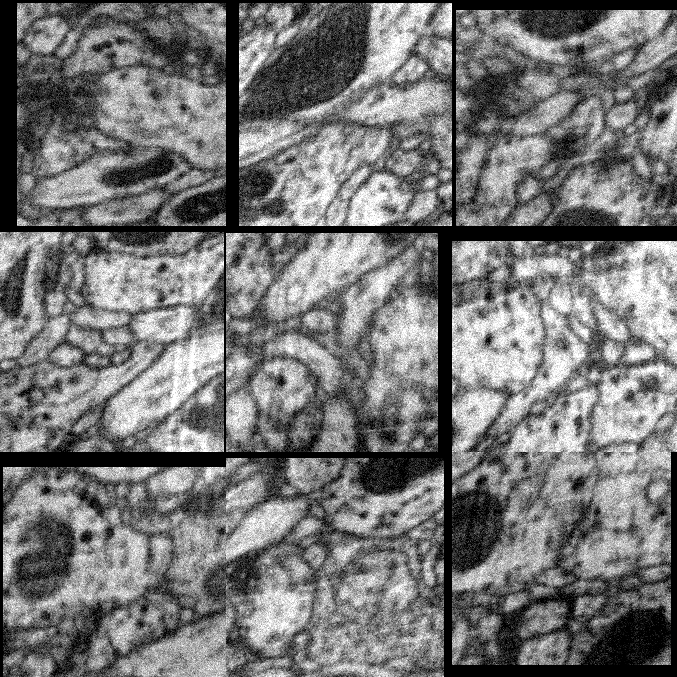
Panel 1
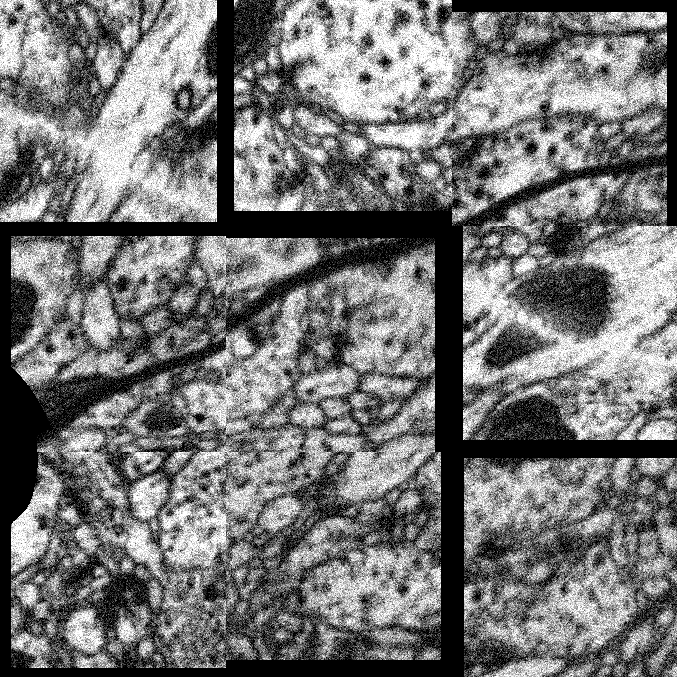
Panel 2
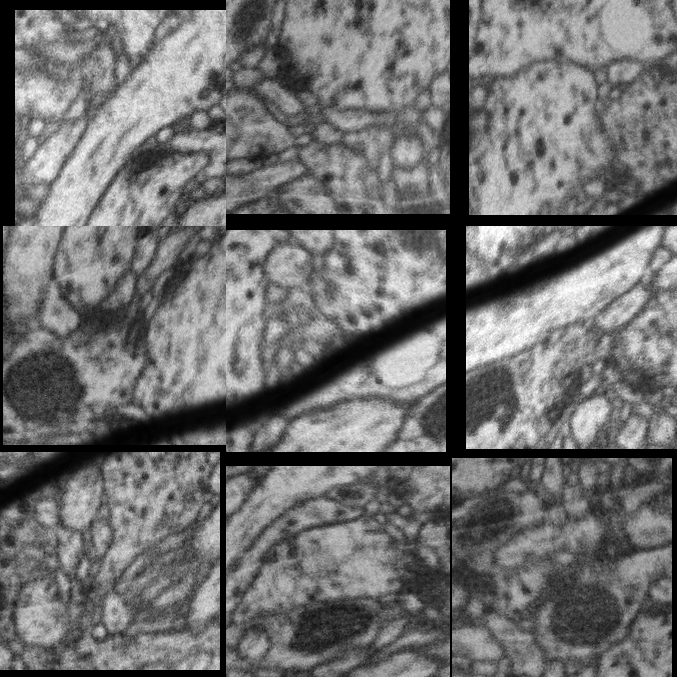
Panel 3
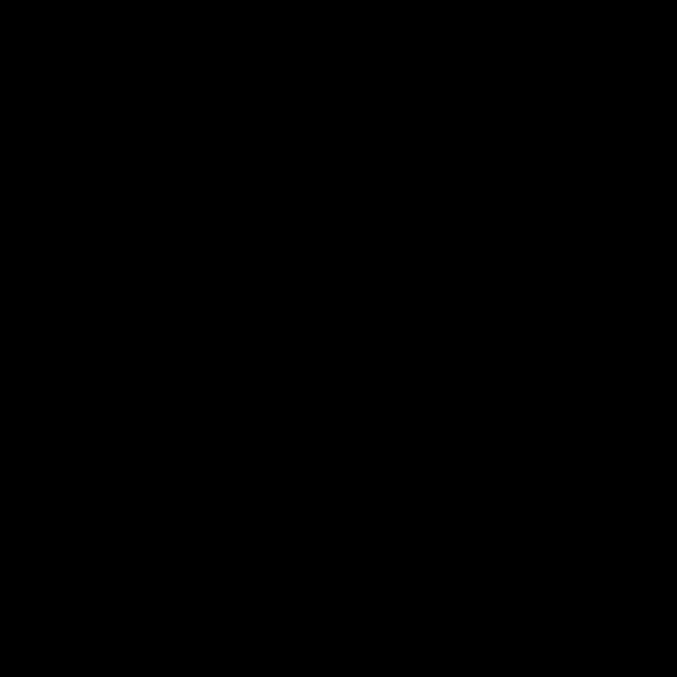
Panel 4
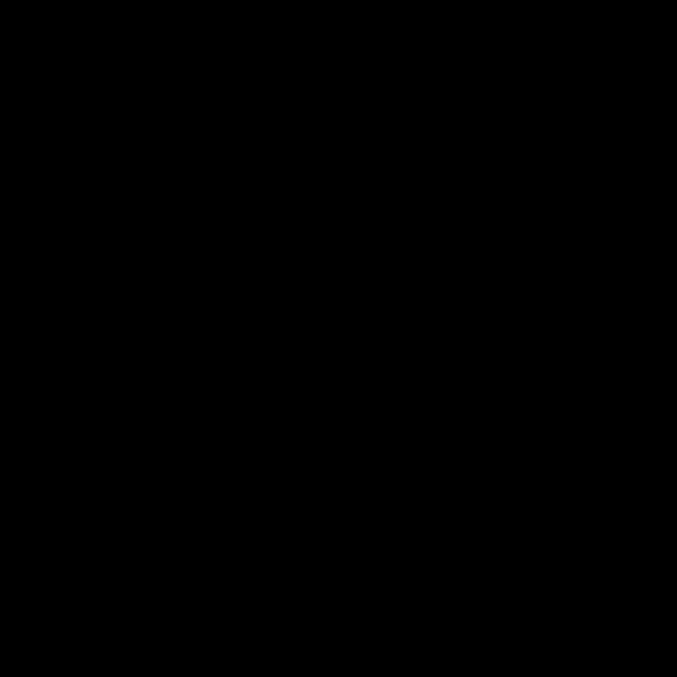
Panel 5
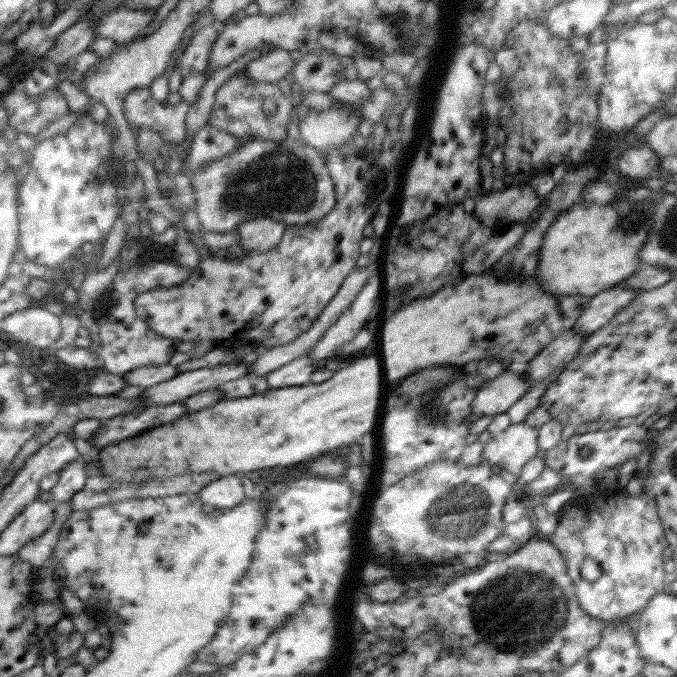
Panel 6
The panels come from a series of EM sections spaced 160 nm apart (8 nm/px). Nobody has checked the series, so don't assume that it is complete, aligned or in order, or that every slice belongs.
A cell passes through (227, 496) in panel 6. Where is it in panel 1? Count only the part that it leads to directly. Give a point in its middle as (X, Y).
(47, 35)

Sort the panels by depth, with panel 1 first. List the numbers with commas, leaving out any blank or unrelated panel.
1, 2, 3, 6

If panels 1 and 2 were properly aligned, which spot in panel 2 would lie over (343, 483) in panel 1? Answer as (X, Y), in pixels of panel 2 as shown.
(186, 504)

